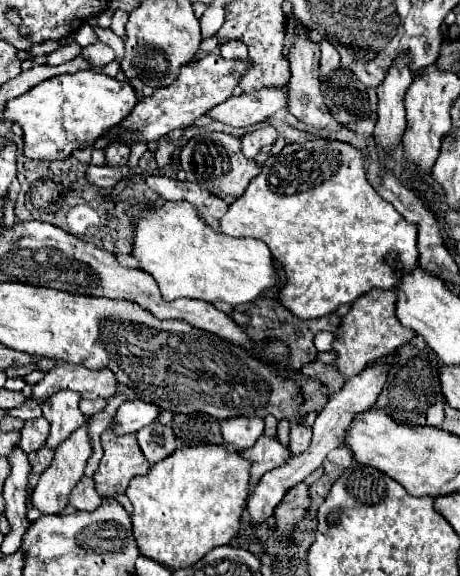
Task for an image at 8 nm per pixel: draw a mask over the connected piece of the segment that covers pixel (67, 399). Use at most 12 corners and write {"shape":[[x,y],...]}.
{"shape":[[59,390],[43,402],[47,446],[59,446],[85,422],[81,394]]}

